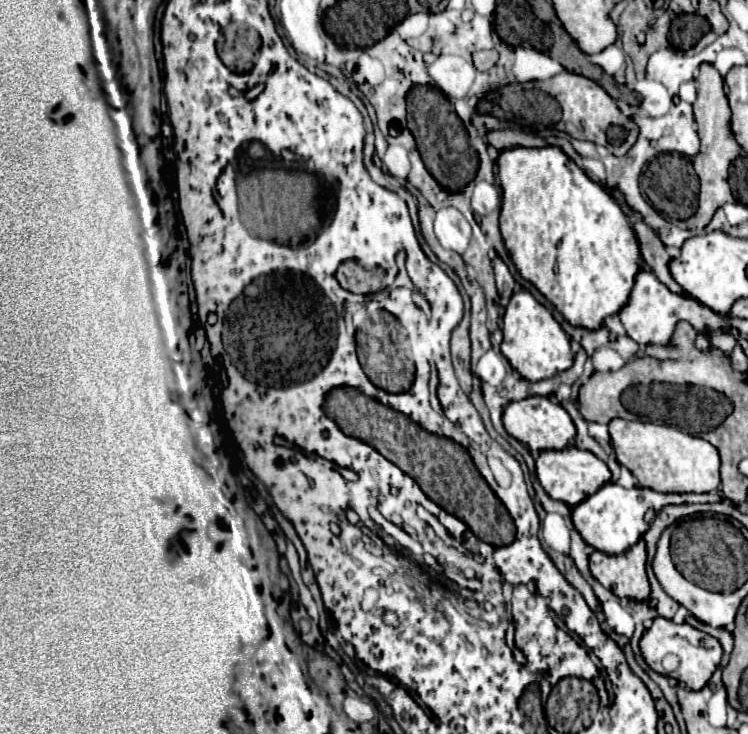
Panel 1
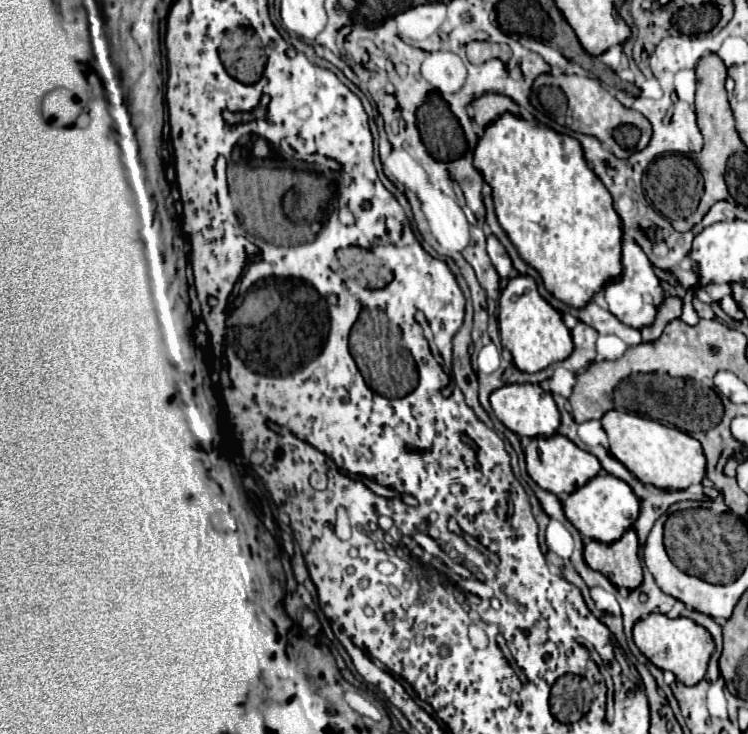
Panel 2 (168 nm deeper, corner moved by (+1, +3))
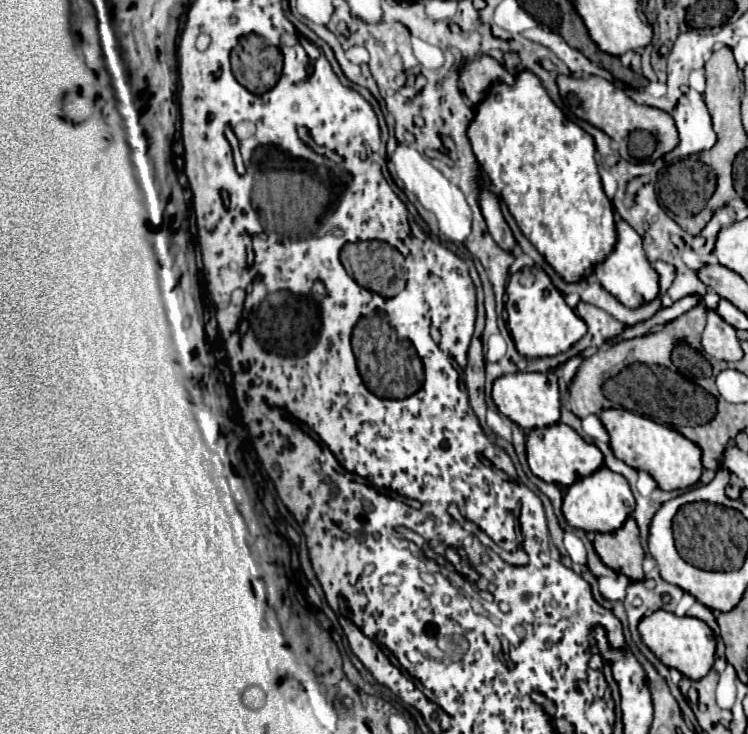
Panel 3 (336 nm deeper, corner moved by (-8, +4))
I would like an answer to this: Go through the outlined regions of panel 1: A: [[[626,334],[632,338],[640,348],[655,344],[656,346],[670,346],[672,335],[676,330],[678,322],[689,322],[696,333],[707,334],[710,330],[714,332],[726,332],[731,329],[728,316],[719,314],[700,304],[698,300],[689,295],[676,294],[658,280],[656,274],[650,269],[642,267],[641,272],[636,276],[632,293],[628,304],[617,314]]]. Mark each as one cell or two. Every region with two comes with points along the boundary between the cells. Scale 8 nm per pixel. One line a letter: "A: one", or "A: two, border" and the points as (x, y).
A: one

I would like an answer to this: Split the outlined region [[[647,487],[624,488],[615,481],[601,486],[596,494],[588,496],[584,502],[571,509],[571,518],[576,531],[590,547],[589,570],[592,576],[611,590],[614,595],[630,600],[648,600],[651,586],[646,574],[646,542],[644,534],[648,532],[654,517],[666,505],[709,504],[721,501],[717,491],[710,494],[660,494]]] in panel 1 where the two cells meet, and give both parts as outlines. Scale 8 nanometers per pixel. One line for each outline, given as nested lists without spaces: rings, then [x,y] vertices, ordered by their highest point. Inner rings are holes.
[[[615,481],[601,486],[596,494],[588,496],[584,502],[580,502],[578,506],[571,509],[571,518],[576,531],[580,533],[590,550],[598,550],[604,554],[617,555],[624,554],[632,546],[643,539],[644,534],[648,532],[650,525],[654,521],[654,517],[659,510],[666,505],[686,504],[709,504],[721,501],[717,491],[710,494],[660,494],[656,490],[647,487],[624,488]]]
[[[644,539],[624,554],[610,555],[590,550],[590,573],[604,588],[620,598],[649,601],[651,586],[646,574],[646,550]]]

